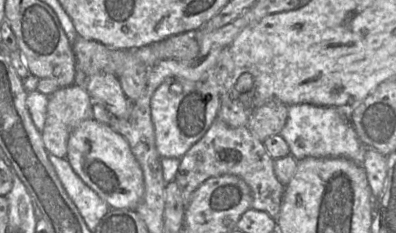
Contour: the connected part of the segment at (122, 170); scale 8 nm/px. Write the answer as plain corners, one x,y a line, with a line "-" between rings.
90,118
70,133
66,159
81,180
111,209
134,209
144,195
143,171
127,140
109,125

